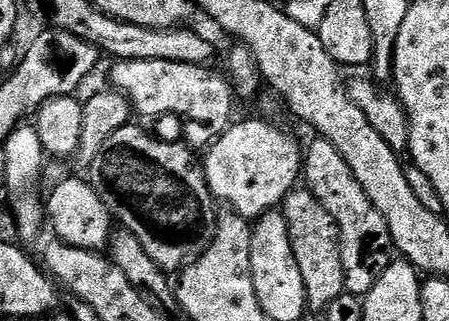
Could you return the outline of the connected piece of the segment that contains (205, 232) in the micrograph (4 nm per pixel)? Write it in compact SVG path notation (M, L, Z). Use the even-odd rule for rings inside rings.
M128 124L109 136L89 167L91 187L107 205L112 219L137 236L137 244L145 248L153 264L168 272L182 271L200 258L209 248L219 223L217 199L207 183L203 163L198 157L195 159L196 151L188 146L166 142Z

